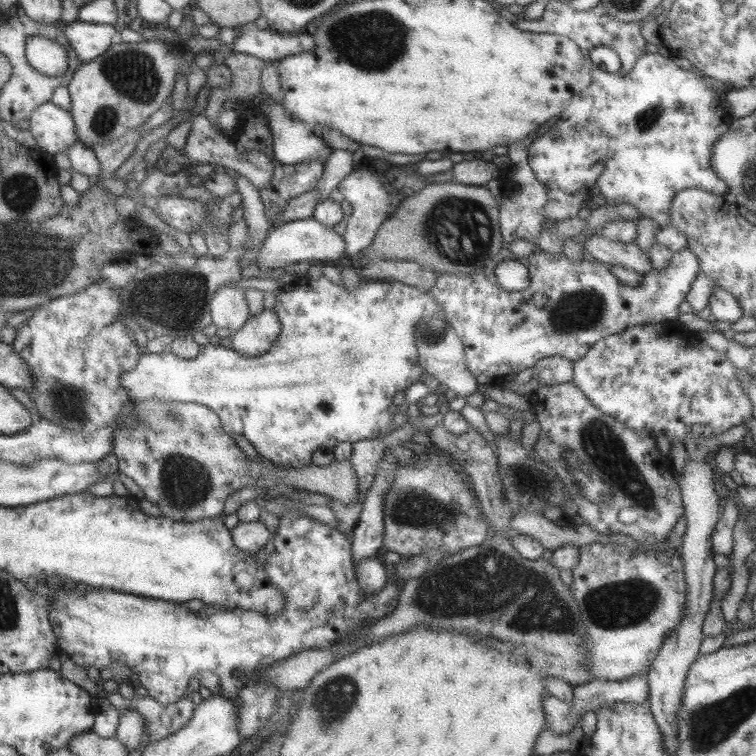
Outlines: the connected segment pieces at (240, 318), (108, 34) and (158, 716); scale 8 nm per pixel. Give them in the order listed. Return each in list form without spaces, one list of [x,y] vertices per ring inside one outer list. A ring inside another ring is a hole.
[[[229,286],[215,292],[210,312],[213,324],[218,328],[229,328],[232,334],[242,329],[251,317],[244,290]]]
[[[82,21],[67,23],[64,33],[83,62],[104,54],[118,35],[114,24],[90,24]]]
[[[107,692],[106,702],[121,711],[136,710],[148,723],[150,741],[162,740],[188,725],[195,709],[190,695],[183,695],[173,703],[164,704],[152,697],[125,700],[119,693]]]

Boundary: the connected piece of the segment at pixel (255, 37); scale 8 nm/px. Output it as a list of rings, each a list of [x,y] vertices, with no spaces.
[[[248,23],[240,27],[234,42],[233,50],[249,54],[250,56],[260,57],[266,62],[280,61],[283,58],[314,50],[314,38],[310,34],[302,36],[290,36],[290,34],[280,34],[275,29],[259,28],[256,23]]]

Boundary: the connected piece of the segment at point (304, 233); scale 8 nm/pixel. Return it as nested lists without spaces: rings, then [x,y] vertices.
[[[309,217],[306,219],[291,220],[277,227],[272,227],[269,229],[268,237],[262,243],[260,247],[260,255],[257,257],[257,266],[260,268],[280,268],[286,266],[290,263],[302,262],[302,260],[308,260],[309,262],[321,262],[322,260],[332,260],[336,263],[341,258],[346,256],[346,242],[342,235],[338,234],[334,227],[326,226],[314,217]]]

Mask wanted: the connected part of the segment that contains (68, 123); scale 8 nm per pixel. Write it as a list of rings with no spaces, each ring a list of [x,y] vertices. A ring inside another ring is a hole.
[[[46,102],[34,108],[34,113],[28,118],[36,147],[50,155],[64,153],[74,142],[78,141],[78,132],[71,114]]]

